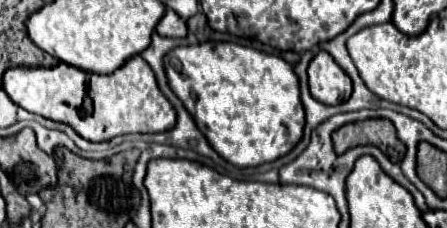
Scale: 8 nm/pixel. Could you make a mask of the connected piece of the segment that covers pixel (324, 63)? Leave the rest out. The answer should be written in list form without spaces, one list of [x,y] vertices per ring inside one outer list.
[[[319,52],[309,62],[309,90],[311,96],[323,104],[341,104],[351,96],[351,80],[333,60],[331,54]]]

